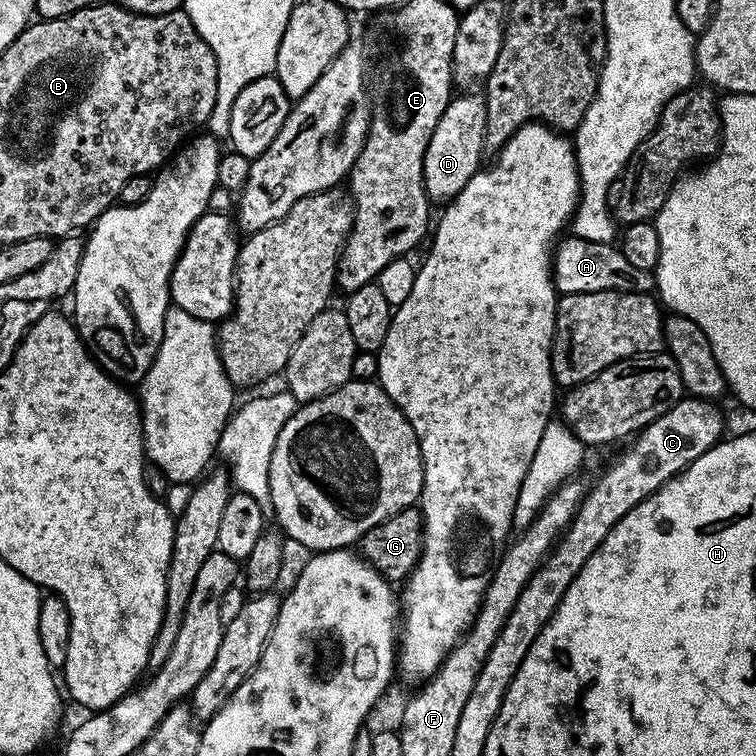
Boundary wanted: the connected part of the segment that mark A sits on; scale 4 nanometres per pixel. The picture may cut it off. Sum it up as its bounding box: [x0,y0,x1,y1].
[552,234,656,296]

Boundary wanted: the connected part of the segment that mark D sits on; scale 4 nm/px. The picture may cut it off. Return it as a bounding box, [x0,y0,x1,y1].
[422,90,486,206]

